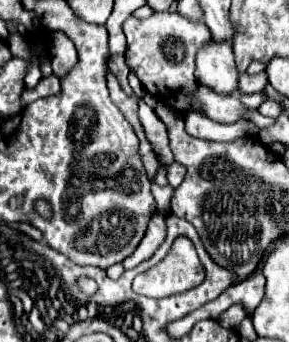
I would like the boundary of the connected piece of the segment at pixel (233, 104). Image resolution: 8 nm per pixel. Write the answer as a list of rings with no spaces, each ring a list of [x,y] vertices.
[[[199,85],[199,93],[195,93],[195,101],[199,101],[199,105],[203,105],[203,111],[209,119],[219,121],[219,123],[235,123],[239,119],[249,119],[253,121],[259,129],[267,127],[273,123],[273,119],[263,117],[259,111],[247,111],[237,95],[219,95],[211,89],[207,89],[207,85]]]

